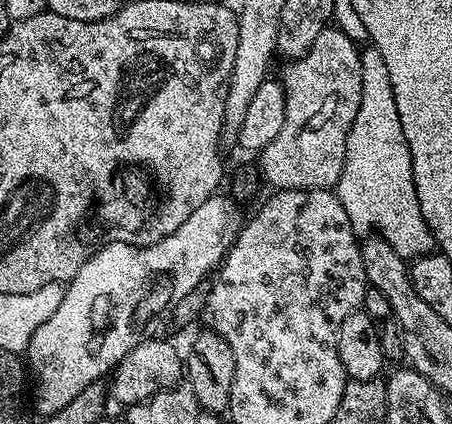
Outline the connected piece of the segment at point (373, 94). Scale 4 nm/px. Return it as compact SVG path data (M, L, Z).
M372 47L360 50L361 98L355 123L345 144L345 162L339 175L335 192L354 233L377 234L381 240L391 243L398 255L416 259L435 249L433 232L419 211L419 199L415 191L415 179L411 171L411 151L407 139L403 139L403 123L399 123L399 111L395 107L395 91L391 75L383 63L383 55Z

